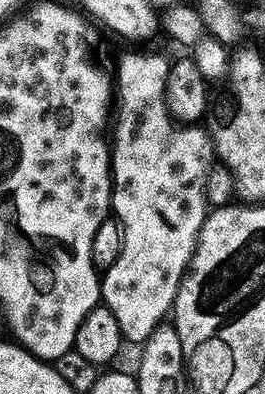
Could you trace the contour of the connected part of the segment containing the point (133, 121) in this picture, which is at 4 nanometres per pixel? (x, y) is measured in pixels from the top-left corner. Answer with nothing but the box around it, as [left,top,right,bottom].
[102,49,217,345]

